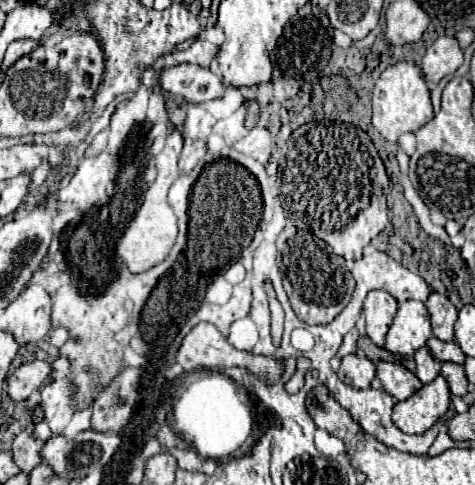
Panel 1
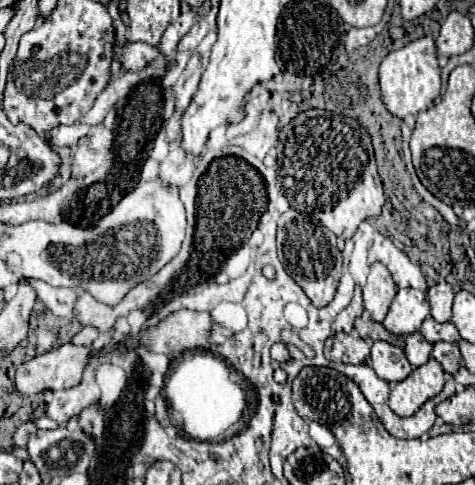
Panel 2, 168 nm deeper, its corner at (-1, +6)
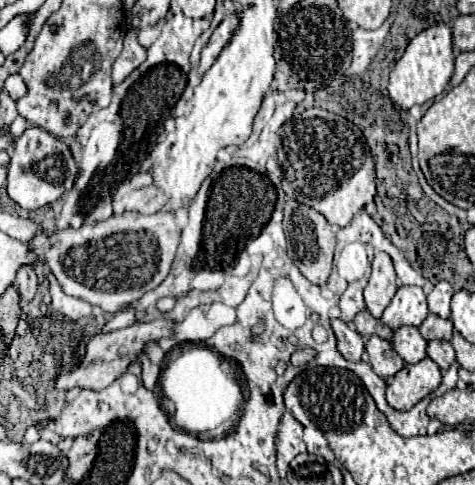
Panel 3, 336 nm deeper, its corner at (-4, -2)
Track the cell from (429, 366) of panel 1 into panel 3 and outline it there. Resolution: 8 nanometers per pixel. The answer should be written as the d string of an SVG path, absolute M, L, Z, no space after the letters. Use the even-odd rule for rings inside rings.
M399 328L393 336L393 348L407 364L419 364L427 356L427 342L417 328Z

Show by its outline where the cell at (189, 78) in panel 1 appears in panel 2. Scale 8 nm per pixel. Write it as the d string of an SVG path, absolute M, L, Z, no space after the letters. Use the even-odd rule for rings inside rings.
M124 42L124 44L116 44L114 48L114 58L122 64L124 70L144 68L156 56L158 56L158 50L144 42Z

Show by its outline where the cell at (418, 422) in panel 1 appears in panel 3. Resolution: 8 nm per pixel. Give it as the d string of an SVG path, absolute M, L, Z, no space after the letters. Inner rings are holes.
M425 358L419 364L407 364L403 372L397 372L387 386L387 402L399 412L411 410L425 396L435 392L441 384L441 370Z

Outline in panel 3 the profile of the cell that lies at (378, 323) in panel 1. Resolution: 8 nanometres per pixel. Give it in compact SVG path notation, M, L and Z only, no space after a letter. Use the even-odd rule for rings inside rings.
M379 252L373 258L373 272L365 288L365 306L369 314L381 318L383 310L391 304L395 292L397 292L397 276L391 258L385 252Z

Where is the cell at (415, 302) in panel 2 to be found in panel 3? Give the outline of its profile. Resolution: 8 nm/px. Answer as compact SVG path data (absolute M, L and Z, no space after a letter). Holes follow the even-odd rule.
M401 286L391 300L391 304L383 312L383 324L391 330L399 330L401 326L421 326L421 322L429 316L427 298L423 288L417 286Z

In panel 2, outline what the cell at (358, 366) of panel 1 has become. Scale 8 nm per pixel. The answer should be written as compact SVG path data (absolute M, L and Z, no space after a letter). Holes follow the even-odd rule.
M334 332L326 340L324 356L332 362L344 362L344 364L362 364L370 356L370 346L364 338L360 338L356 332Z

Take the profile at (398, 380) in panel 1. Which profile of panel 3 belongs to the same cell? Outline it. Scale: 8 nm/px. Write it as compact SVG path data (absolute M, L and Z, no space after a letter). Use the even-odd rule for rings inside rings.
M371 336L367 338L367 344L365 344L365 350L369 354L369 360L371 360L371 366L375 370L377 376L381 376L383 380L391 380L399 370L405 368L405 362L403 358L393 350L391 342L379 338L379 336Z

